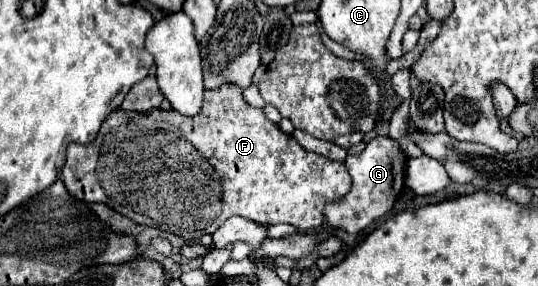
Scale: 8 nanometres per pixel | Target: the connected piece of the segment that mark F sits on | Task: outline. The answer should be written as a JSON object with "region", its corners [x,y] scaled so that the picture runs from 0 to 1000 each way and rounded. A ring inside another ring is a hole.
{"region":[[[422,290],[414,304],[381,318],[381,353],[377,353],[377,388],[362,409],[344,409],[333,402],[329,388],[314,381],[314,388],[299,388],[299,381],[281,381],[277,395],[251,395],[251,388],[229,388],[217,381],[210,388],[199,423],[191,430],[191,444],[180,465],[180,486],[165,507],[147,507],[147,500],[132,500],[125,514],[125,563],[121,584],[113,598],[117,612],[117,640],[121,654],[132,668],[132,682],[139,682],[143,696],[154,696],[158,710],[195,710],[203,724],[210,724],[214,738],[221,738],[225,752],[247,766],[258,787],[273,787],[273,794],[292,794],[299,808],[314,808],[322,822],[333,822],[344,843],[370,843],[381,815],[400,815],[426,759],[433,752],[448,752],[459,759],[474,780],[485,787],[504,787],[504,780],[537,780],[545,794],[552,794],[556,808],[571,808],[571,801],[586,801],[593,787],[600,787],[600,731],[608,710],[615,710],[619,696],[634,696],[649,661],[652,661],[652,612],[641,584],[641,570],[630,563],[615,563],[600,542],[586,542],[567,528],[548,486],[545,472],[533,472],[519,451],[515,430],[500,423],[489,395],[489,381],[474,381],[467,367],[455,360],[448,311],[437,304],[433,290]]]}

